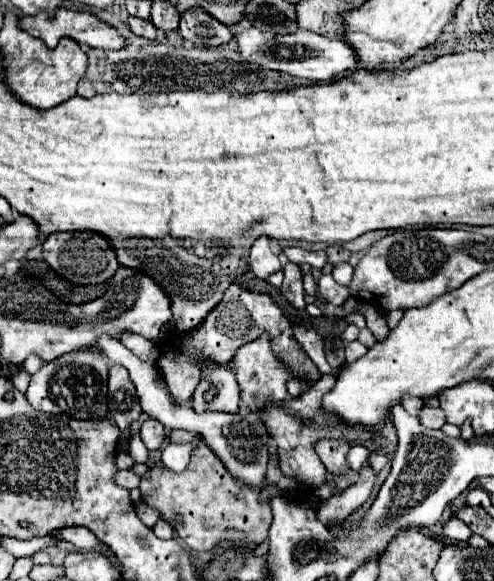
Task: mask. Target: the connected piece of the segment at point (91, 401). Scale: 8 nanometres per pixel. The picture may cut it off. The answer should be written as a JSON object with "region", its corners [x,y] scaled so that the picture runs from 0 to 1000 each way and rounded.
{"region":[[[162,599],[93,623],[73,644],[65,644],[53,685],[73,706],[97,713],[130,713],[158,723],[219,719],[219,627],[211,609],[194,599]]]}

